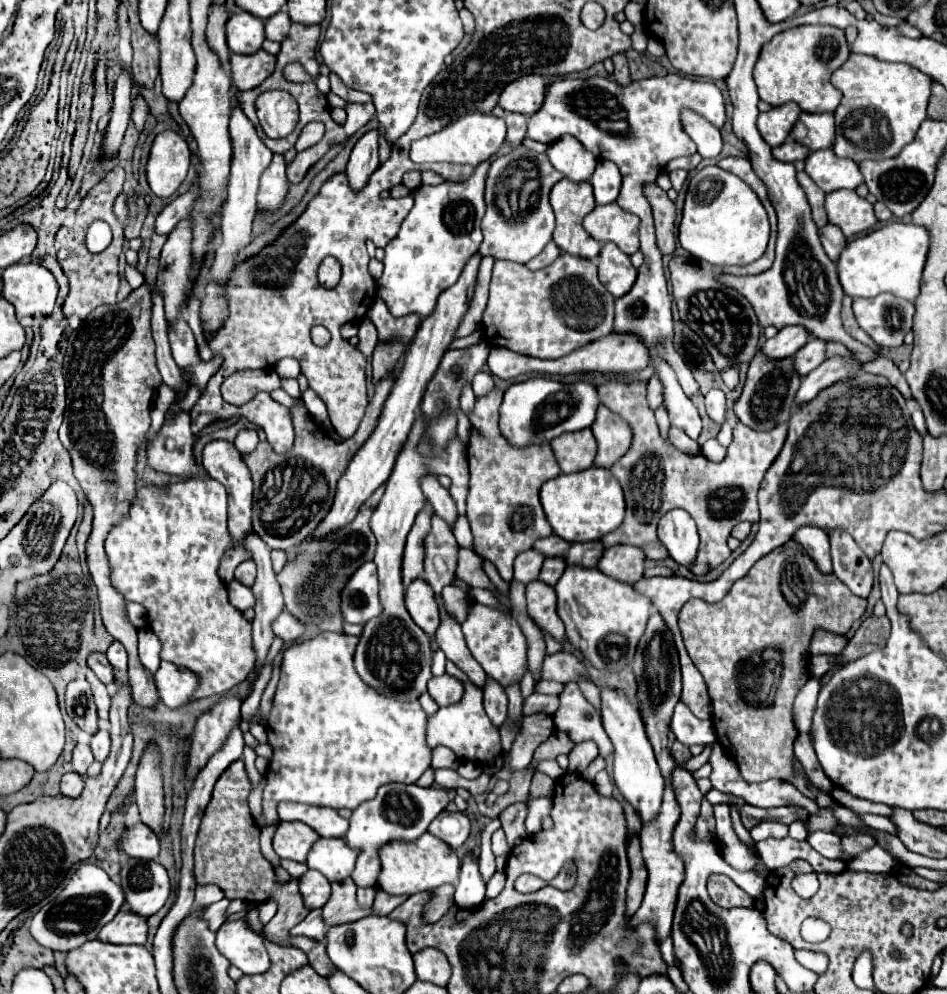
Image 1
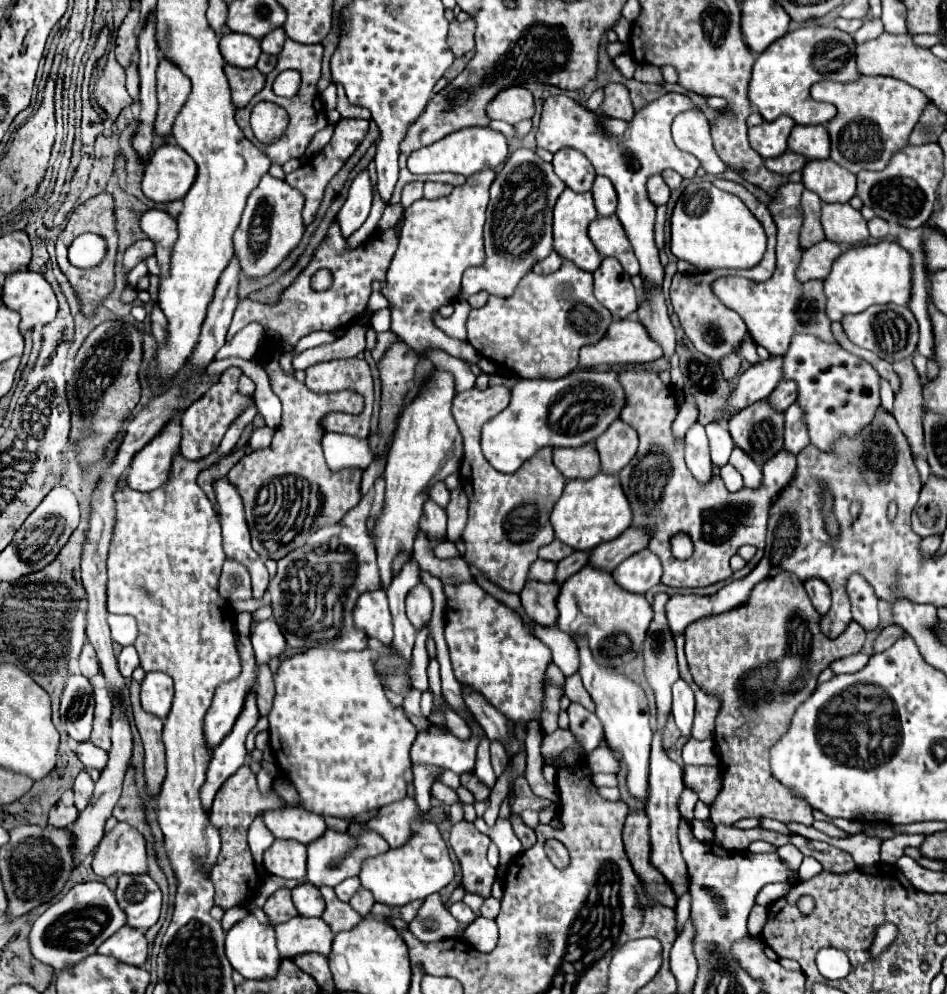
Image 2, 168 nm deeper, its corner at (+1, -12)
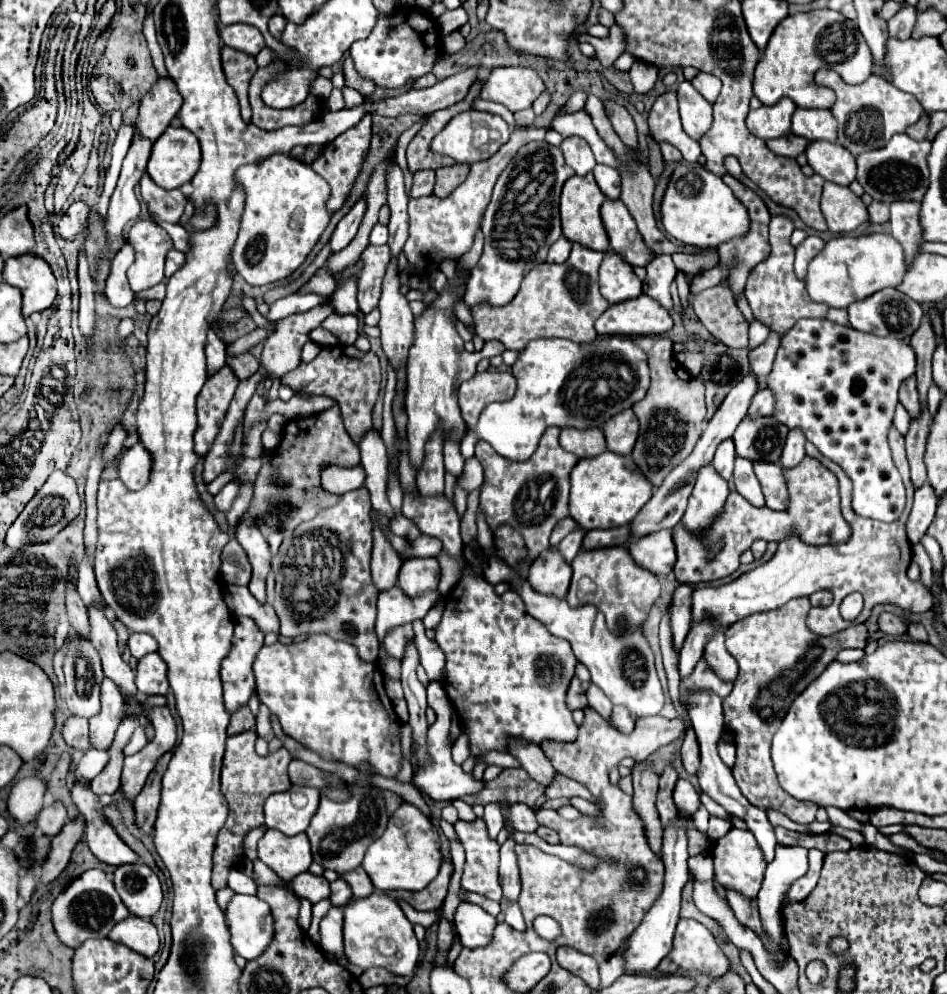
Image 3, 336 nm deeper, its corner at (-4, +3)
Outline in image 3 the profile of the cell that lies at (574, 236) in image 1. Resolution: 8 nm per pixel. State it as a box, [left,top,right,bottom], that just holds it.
[560,173,610,251]

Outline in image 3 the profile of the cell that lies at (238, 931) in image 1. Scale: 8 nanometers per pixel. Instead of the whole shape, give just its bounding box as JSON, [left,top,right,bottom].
[226,895,274,961]

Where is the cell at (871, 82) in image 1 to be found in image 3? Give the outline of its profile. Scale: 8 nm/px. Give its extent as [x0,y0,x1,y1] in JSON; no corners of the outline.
[816,69,924,155]

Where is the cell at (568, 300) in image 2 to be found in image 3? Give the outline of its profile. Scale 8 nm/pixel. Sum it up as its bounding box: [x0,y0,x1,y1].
[472,243,610,351]

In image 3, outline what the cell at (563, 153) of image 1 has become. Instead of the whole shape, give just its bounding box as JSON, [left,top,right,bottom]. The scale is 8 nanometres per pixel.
[560,137,596,175]

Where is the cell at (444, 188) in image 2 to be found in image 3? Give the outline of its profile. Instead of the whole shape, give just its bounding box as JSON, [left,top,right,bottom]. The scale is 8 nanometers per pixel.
[434,163,470,197]

